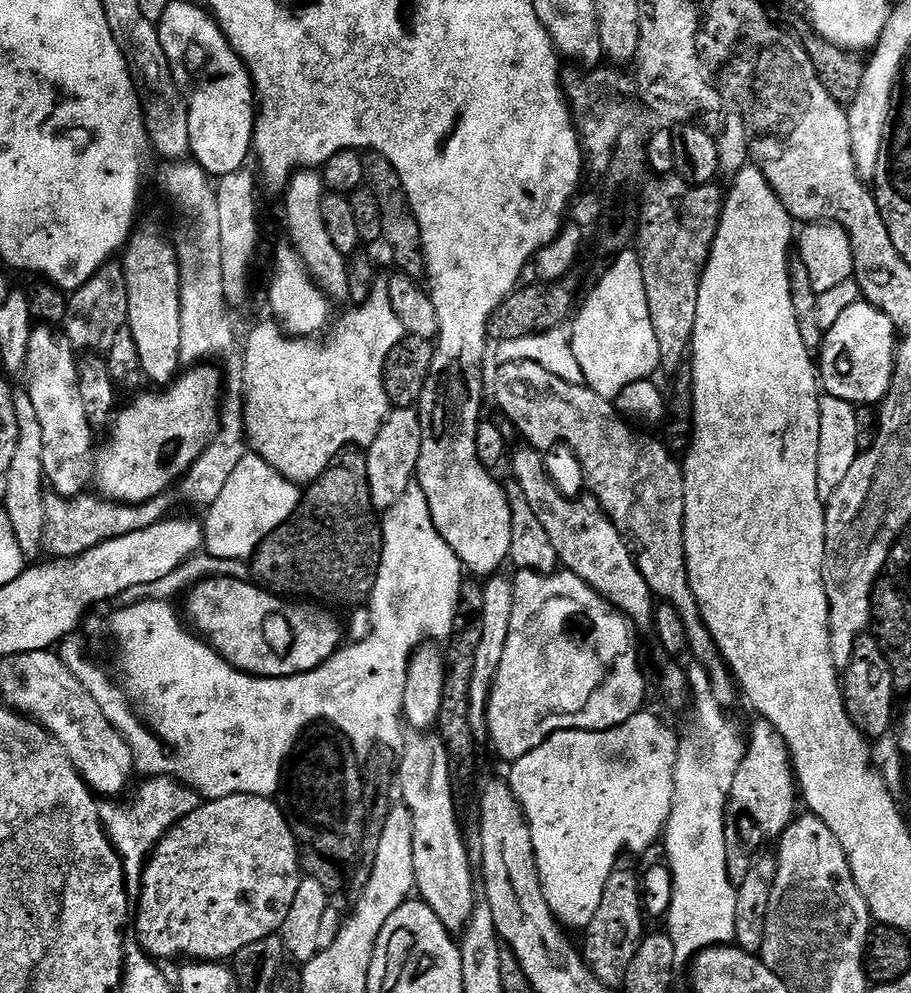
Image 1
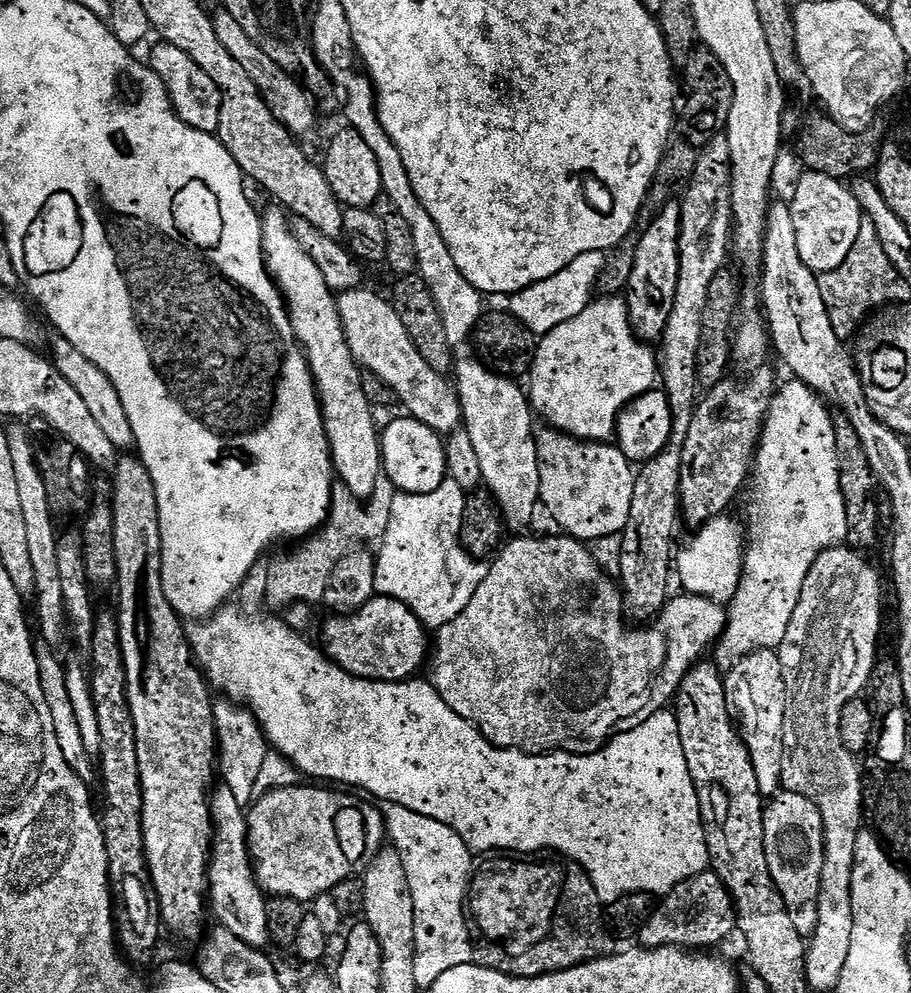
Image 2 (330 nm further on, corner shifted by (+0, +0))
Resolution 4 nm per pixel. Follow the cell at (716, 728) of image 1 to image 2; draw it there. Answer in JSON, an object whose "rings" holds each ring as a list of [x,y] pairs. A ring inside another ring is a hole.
{"rings":[[[796,378],[789,381],[772,397],[754,457],[754,468],[757,473],[760,471],[760,488],[764,491],[760,496],[760,504],[764,507],[764,525],[760,528],[760,541],[752,549],[749,547],[743,557],[740,588],[730,603],[728,625],[714,648],[715,659],[724,666],[735,664],[759,648],[779,649],[786,638],[786,630],[790,630],[790,618],[794,618],[806,576],[810,574],[818,554],[843,545],[850,536],[835,442],[836,421],[833,414],[828,413],[829,405],[807,384]]]}

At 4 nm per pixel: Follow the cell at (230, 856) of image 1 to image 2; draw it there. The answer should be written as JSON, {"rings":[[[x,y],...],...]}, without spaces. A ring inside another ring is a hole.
{"rings":[[[328,786],[302,787],[265,792],[256,805],[251,805],[246,816],[248,847],[265,893],[312,902],[324,893],[331,893],[343,880],[363,873],[382,848],[376,845],[379,830],[364,832],[360,825],[364,816],[358,805],[348,804],[342,793],[331,792]]]}

